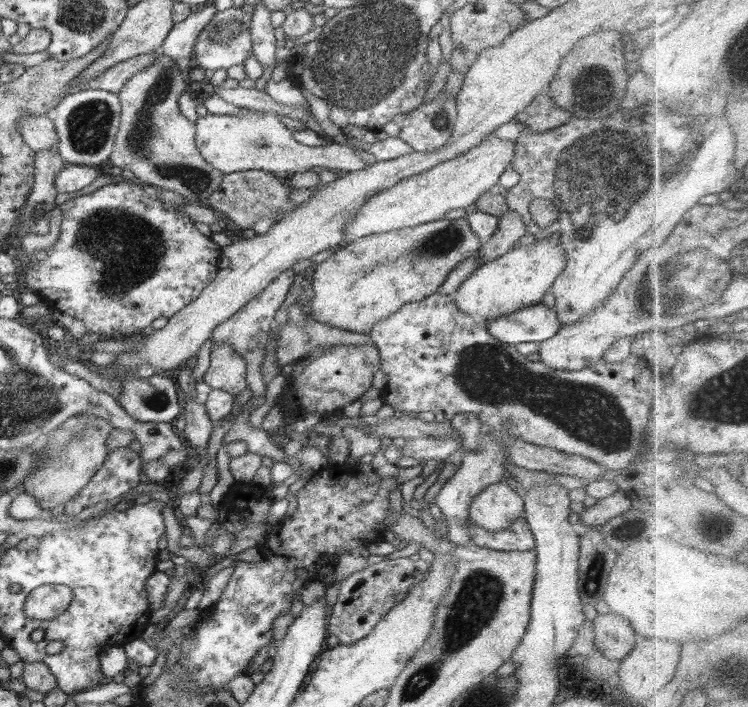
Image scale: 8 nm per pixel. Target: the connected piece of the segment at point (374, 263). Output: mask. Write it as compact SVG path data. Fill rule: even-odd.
M444 218L414 227L365 236L347 245L341 245L338 251L313 269L314 278L310 288L314 291L314 296L309 302L312 310L308 318L334 328L369 334L373 326L398 312L401 306L438 293L448 273L468 256L476 253L482 245L466 218L454 221Z

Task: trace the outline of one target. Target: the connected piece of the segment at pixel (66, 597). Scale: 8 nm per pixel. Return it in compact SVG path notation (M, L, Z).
M44 585L35 588L25 600L24 613L28 619L46 621L68 611L73 592L66 585Z

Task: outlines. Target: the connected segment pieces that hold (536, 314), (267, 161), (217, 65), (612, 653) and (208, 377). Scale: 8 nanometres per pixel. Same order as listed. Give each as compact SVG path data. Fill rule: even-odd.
M543 304L524 307L516 312L486 321L490 334L502 343L517 345L520 342L543 343L552 338L561 327L555 309Z
M210 112L198 117L195 122L195 142L198 151L214 168L224 175L241 170L263 170L277 177L285 178L288 172L301 173L310 168L326 168L335 172L346 170L356 172L371 164L364 161L357 151L348 145L333 143L330 146L304 146L294 139L292 132L275 114L251 115L215 115Z
M232 6L228 10L216 11L216 15L208 22L196 40L193 49L193 64L204 70L227 71L232 66L243 65L244 61L253 54L250 21L254 15L252 6Z
M598 614L593 624L595 648L606 658L621 661L635 647L638 634L622 616Z
M216 342L211 348L211 363L203 381L212 389L220 389L237 396L248 387L246 371L246 361L235 353L231 344Z

